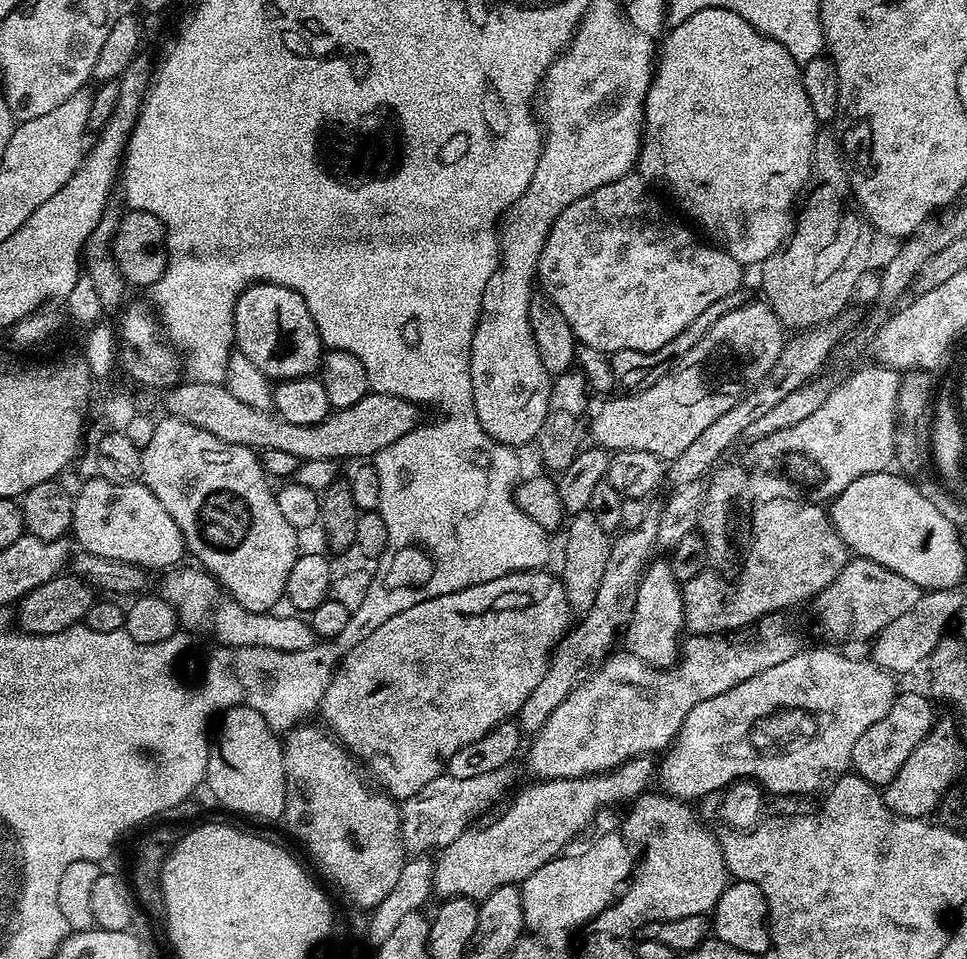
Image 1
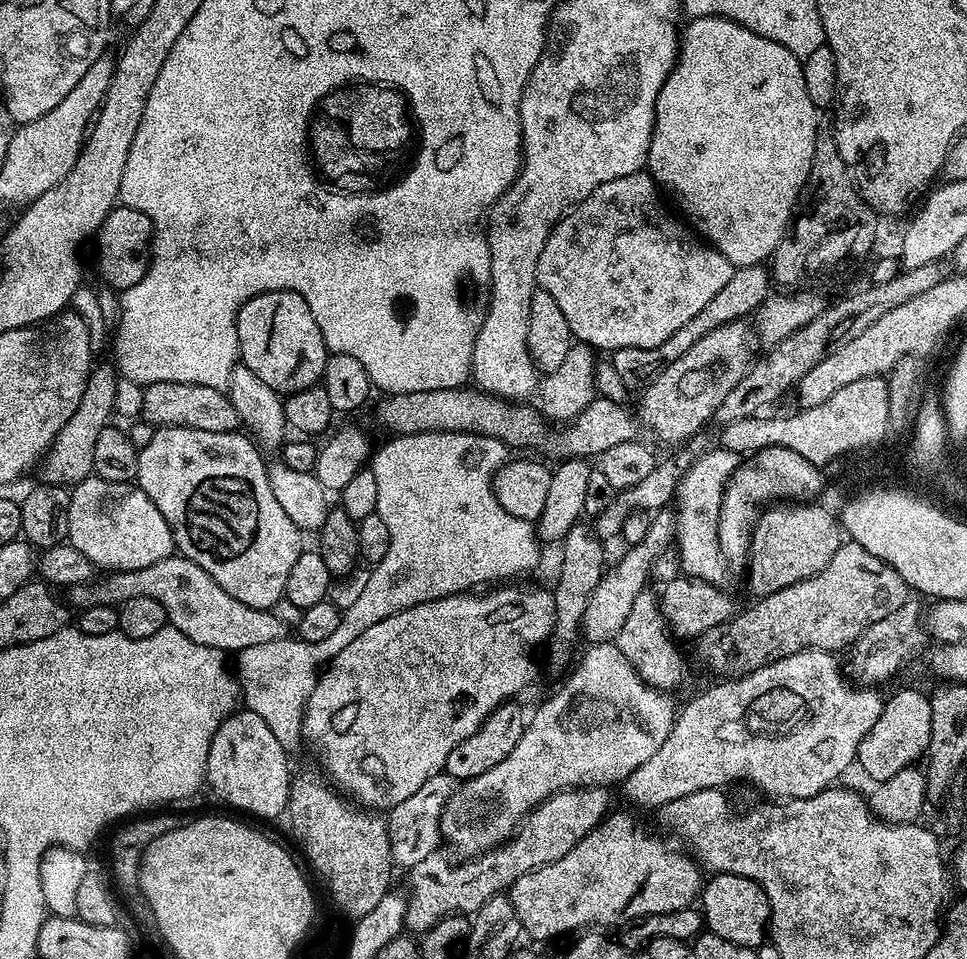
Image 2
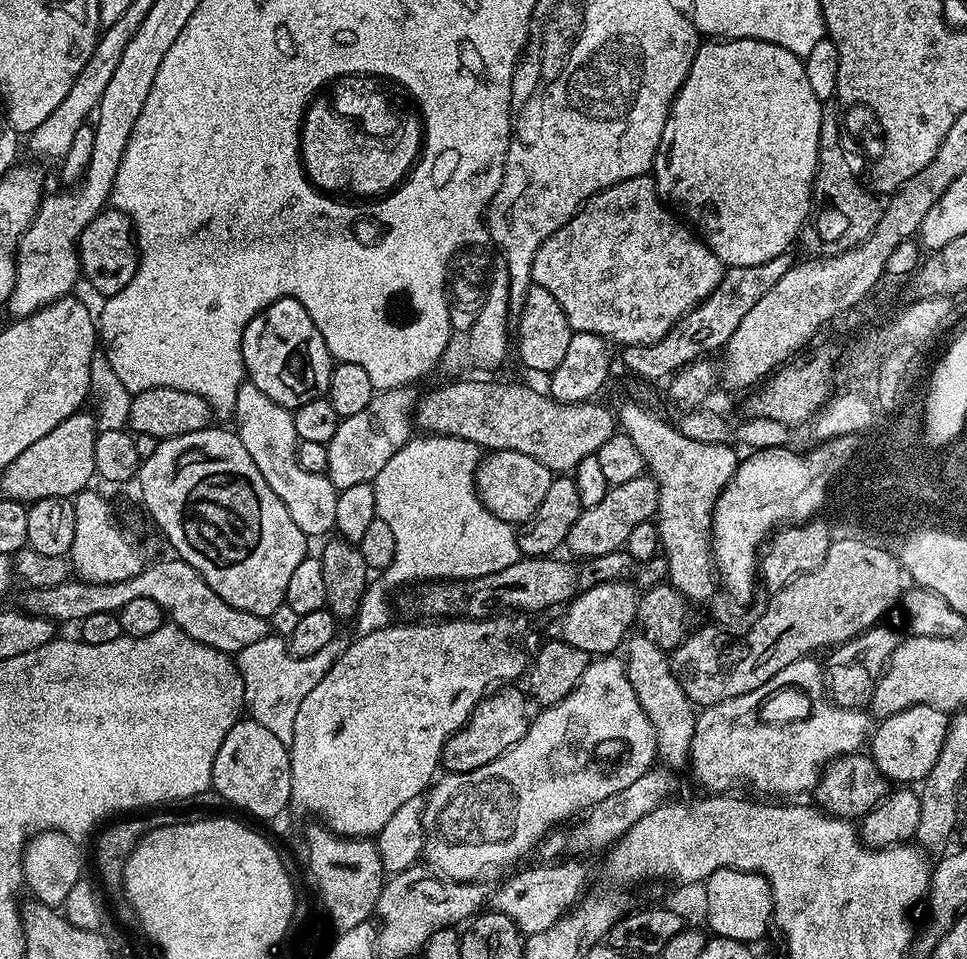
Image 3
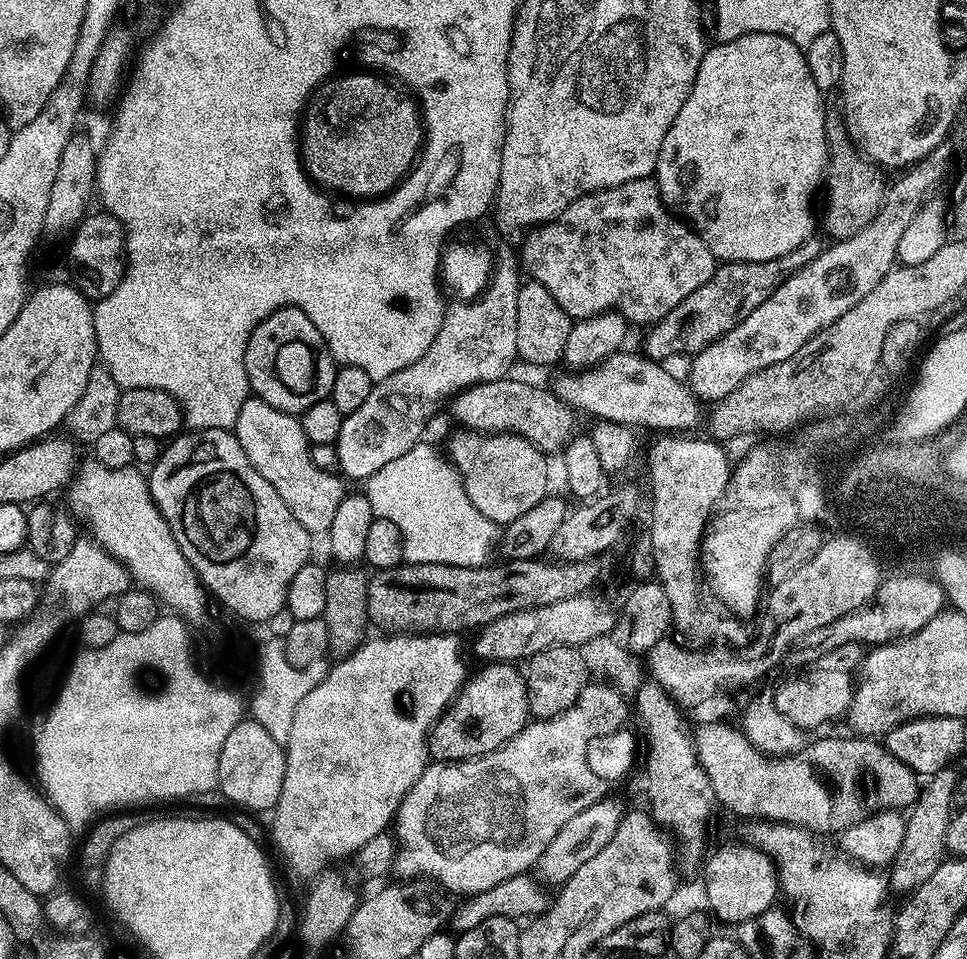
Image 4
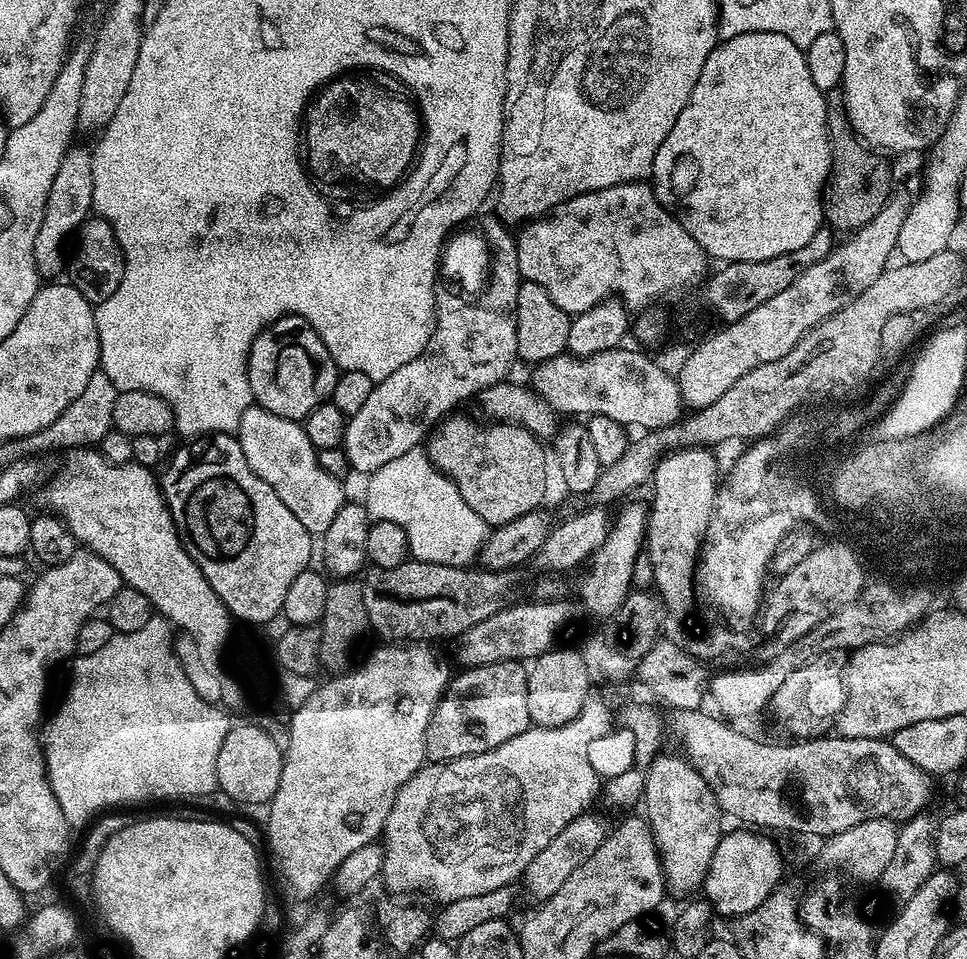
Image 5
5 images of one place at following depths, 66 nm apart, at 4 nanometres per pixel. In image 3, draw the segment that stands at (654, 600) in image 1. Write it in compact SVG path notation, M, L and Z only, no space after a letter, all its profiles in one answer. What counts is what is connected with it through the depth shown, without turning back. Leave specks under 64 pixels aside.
M643 634L629 635L626 640L626 667L628 677L638 694L638 702L656 726L656 755L665 765L687 765L692 750L696 728L697 709L680 684L680 677L672 671L672 661L665 649L659 648L650 637Z

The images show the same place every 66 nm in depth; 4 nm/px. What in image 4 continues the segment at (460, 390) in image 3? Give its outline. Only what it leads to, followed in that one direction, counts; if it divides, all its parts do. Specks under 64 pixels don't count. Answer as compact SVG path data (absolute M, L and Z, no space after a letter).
M491 380L464 388L461 392L451 397L452 416L461 424L461 429L472 434L511 434L521 436L526 442L530 442L535 448L539 448L545 454L563 453L570 441L577 435L576 416L572 405L565 404L555 391L539 388L536 384L527 384L524 380Z

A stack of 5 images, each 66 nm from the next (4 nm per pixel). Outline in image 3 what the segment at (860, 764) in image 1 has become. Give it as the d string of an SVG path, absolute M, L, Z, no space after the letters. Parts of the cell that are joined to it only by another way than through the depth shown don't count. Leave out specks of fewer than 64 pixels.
M914 704L901 712L883 717L870 736L870 755L880 773L889 781L897 780L895 783L900 786L912 786L923 781L924 776L930 774L934 762L938 762L948 721L949 717L932 704Z

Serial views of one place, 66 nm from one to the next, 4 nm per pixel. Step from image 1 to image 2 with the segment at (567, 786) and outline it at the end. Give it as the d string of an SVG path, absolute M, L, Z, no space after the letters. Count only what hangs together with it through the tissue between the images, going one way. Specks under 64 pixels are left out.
M604 786L554 792L549 800L543 800L530 813L511 840L490 852L482 852L479 856L460 862L464 864L451 864L446 857L440 856L439 851L430 853L410 869L412 892L408 896L404 915L405 929L409 933L416 932L412 934L423 934L447 916L474 914L486 902L490 902L490 898L512 887L524 874L557 862L609 815L608 803L612 796L608 792L611 791Z

